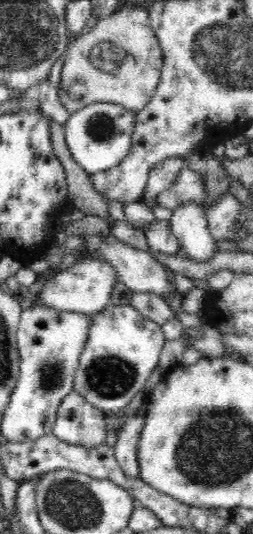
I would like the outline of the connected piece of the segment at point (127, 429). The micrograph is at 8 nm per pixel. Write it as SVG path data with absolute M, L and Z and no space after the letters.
M141 416L132 417L119 431L116 446L113 447L115 459L128 477L139 477L138 447L140 435L145 425Z

